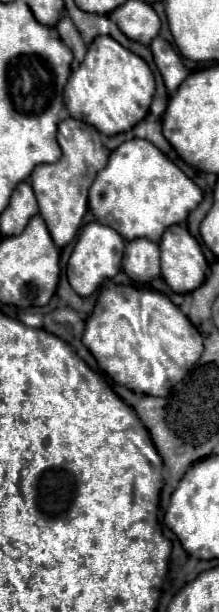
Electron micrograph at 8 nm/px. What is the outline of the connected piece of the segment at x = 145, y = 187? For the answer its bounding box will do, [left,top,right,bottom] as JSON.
[89,138,201,242]

